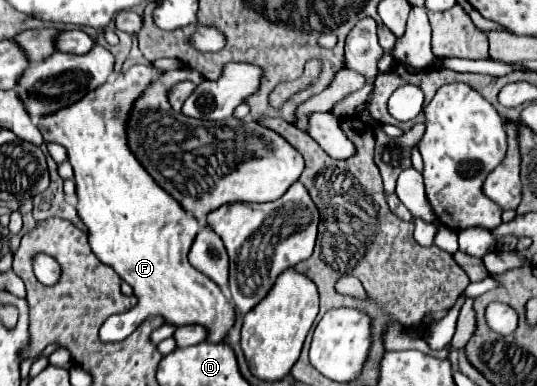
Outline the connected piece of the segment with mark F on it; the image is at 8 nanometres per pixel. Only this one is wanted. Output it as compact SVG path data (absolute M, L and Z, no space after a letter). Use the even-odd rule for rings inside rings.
M136 65L130 67L126 73L120 73L114 81L104 83L96 91L82 97L82 101L70 105L70 109L62 109L62 113L54 113L54 117L46 117L46 121L38 121L38 129L44 137L44 141L54 141L62 145L68 153L68 161L74 169L74 183L76 183L76 197L78 197L78 217L88 229L88 243L92 253L106 265L110 265L122 281L126 281L138 299L138 305L132 307L126 313L108 317L106 323L100 327L100 339L102 341L122 341L126 339L140 323L144 323L148 317L162 317L166 325L184 327L184 325L202 325L206 327L206 341L210 343L222 343L228 333L232 331L236 323L236 309L234 305L224 297L218 285L210 281L204 273L194 269L188 261L188 251L202 229L202 223L186 213L174 197L166 195L166 191L138 165L136 157L130 155L130 149L126 149L126 133L124 123L130 113L130 105L134 103L134 97L150 85L154 77L158 77L158 69Z

